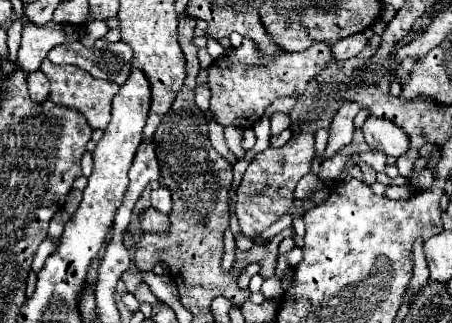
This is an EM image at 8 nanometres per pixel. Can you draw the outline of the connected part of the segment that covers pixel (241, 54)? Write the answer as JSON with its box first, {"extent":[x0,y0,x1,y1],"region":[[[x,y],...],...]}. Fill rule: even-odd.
{"extent":[210,41,330,129],"region":[[[244,41],[238,49],[232,49],[230,53],[222,55],[218,61],[212,63],[210,109],[214,113],[214,121],[222,127],[232,125],[240,129],[252,129],[274,99],[286,95],[302,95],[306,85],[314,79],[314,75],[324,69],[330,59],[330,45],[318,43],[300,53],[282,53],[278,61],[262,63],[258,61],[258,49],[254,49],[254,43]]]}

